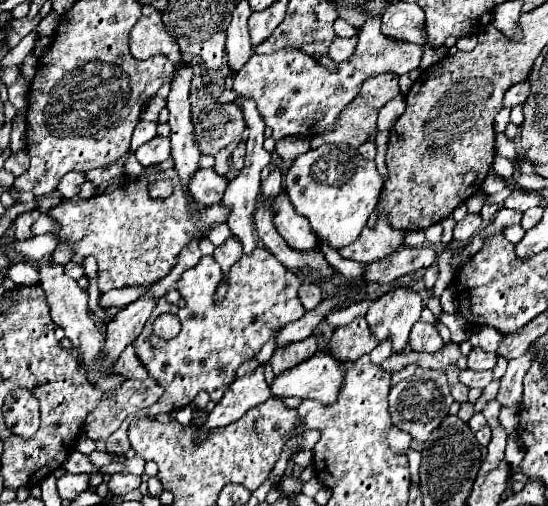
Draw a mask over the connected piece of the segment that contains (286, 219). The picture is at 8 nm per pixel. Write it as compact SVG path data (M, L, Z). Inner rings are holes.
M285 191L275 197L275 225L291 249L309 251L319 247L317 235L313 233L309 221L295 213Z

